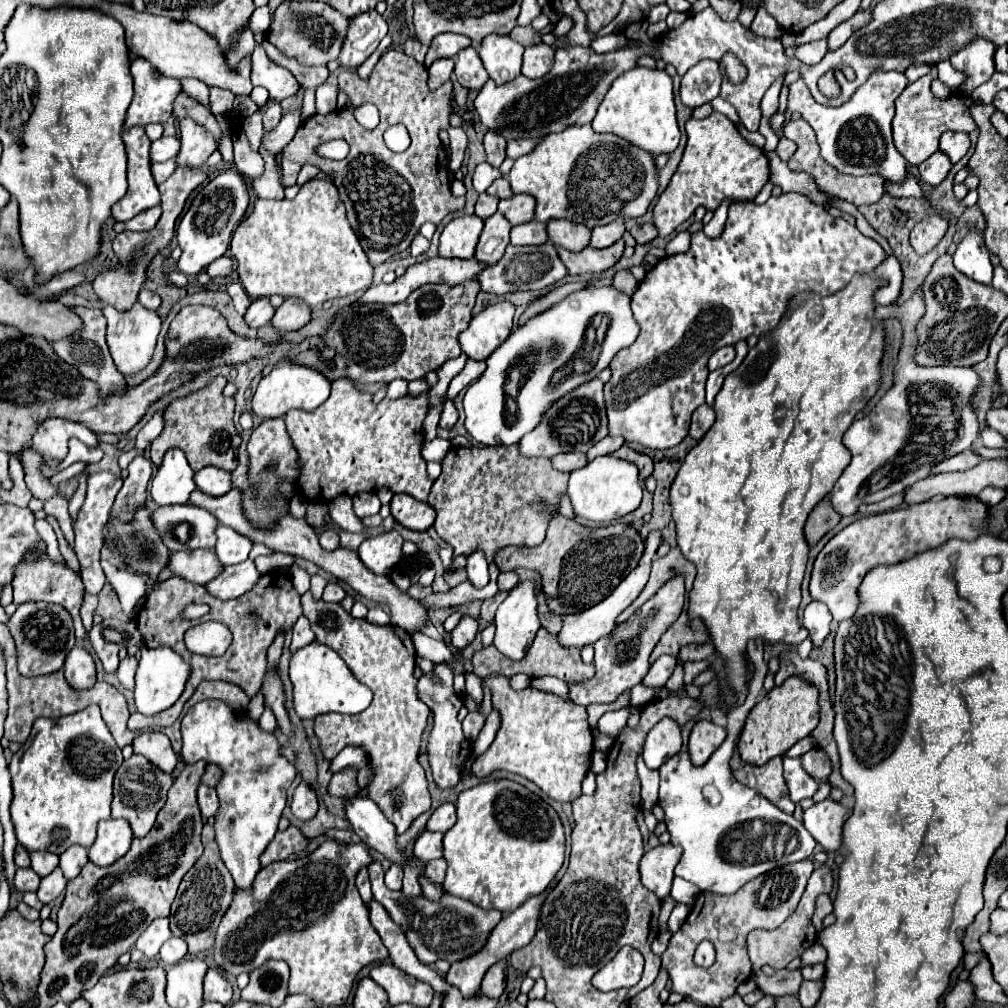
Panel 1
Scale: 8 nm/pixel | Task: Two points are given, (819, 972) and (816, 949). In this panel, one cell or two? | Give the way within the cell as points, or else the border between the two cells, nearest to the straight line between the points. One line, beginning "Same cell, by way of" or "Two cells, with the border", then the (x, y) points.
Two cells, with the border (800, 969), (803, 969), (804, 967), (810, 965), (825, 963)

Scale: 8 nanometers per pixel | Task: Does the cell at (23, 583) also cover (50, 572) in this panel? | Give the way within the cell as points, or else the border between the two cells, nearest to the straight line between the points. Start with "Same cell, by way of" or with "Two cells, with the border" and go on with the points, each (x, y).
Same cell, by way of (36, 574)

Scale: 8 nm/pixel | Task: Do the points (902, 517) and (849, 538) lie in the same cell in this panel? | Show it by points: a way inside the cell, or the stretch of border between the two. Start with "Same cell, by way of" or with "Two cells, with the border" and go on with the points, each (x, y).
Same cell, by way of (875, 525)

